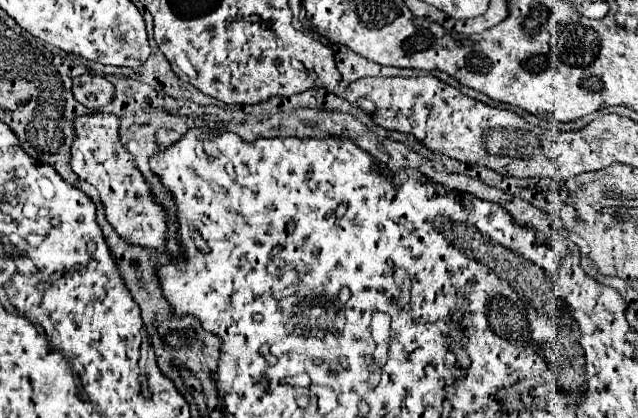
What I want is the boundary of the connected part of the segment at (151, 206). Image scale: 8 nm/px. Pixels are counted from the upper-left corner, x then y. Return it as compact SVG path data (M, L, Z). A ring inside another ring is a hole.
M91 112L75 116L75 140L71 144L71 168L81 178L99 190L109 224L127 242L151 246L163 254L165 244L165 210L153 202L147 182L137 170L133 156L119 142L119 120L115 114Z

